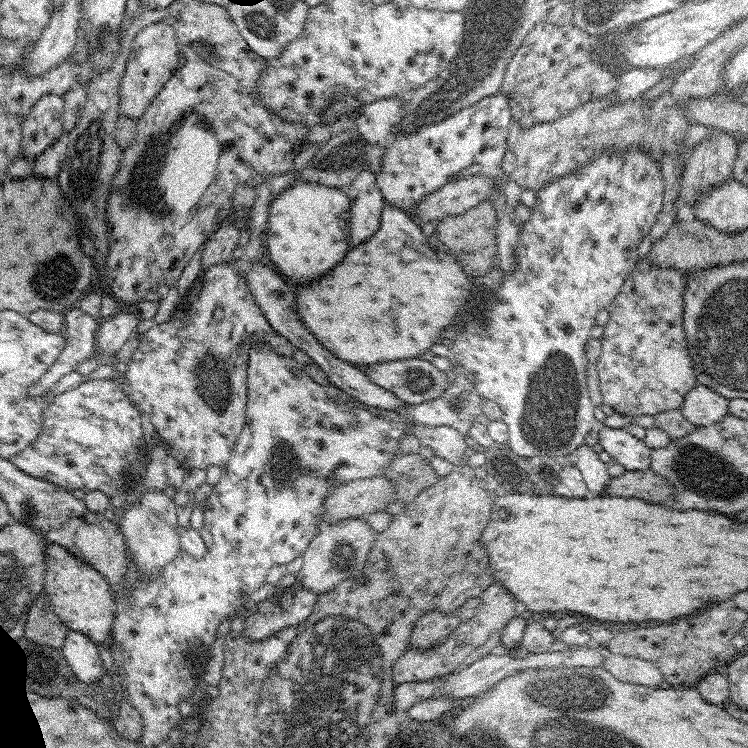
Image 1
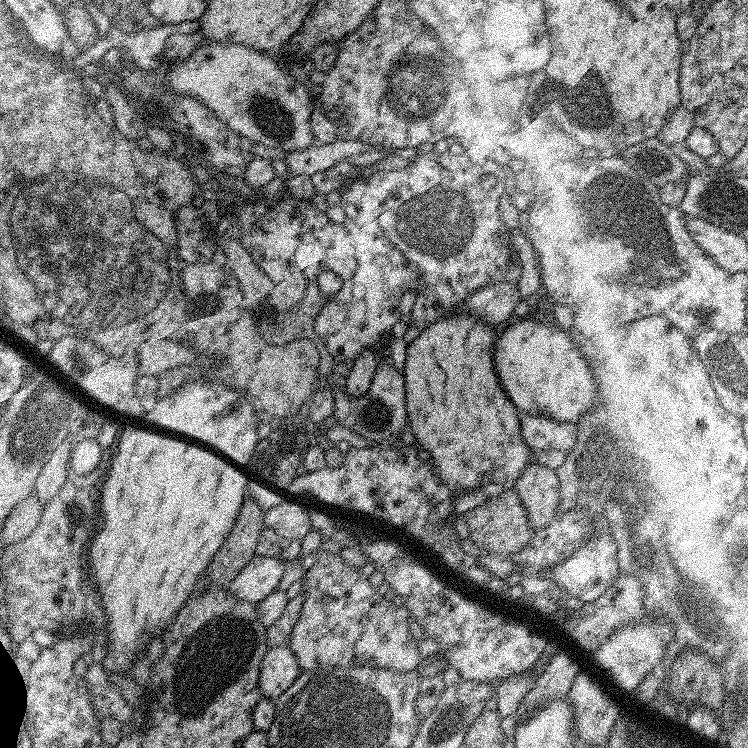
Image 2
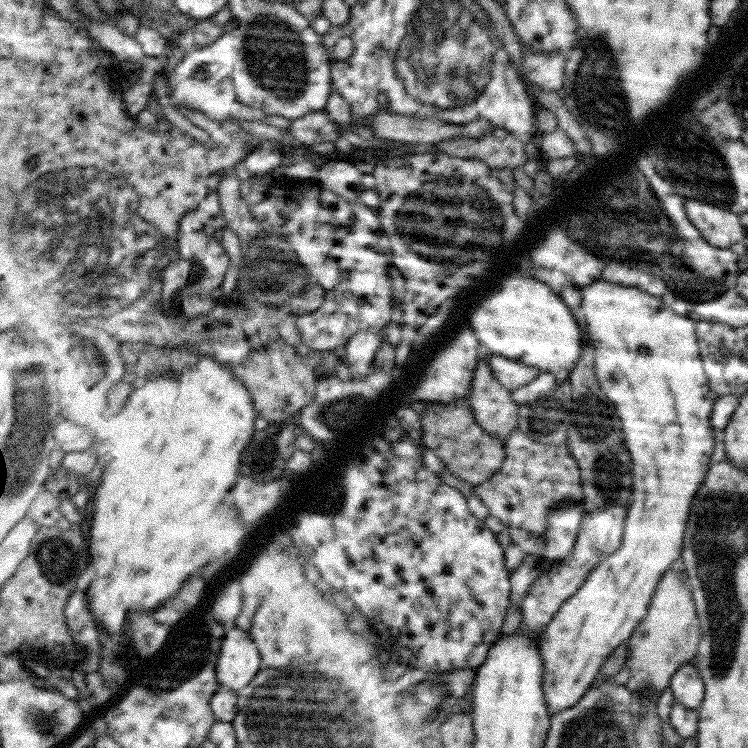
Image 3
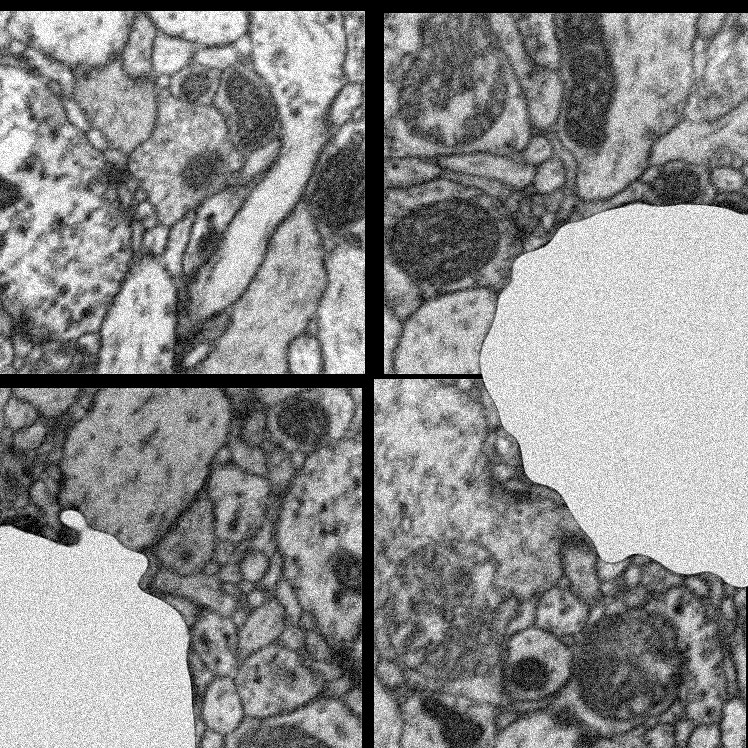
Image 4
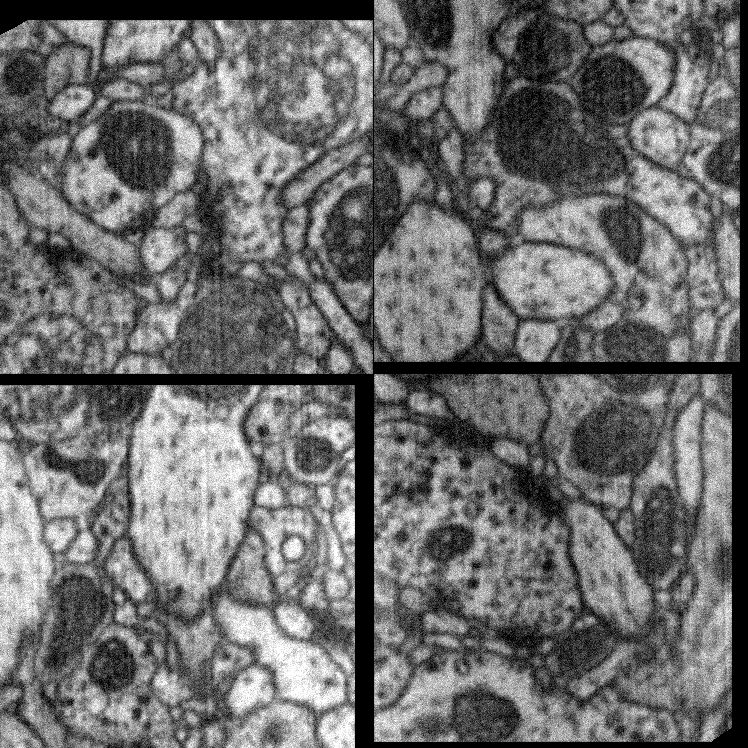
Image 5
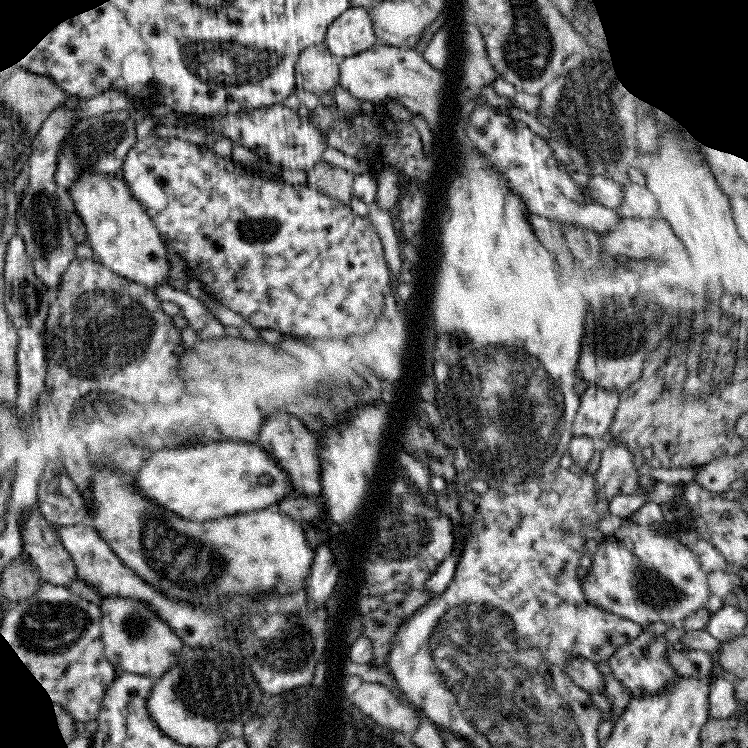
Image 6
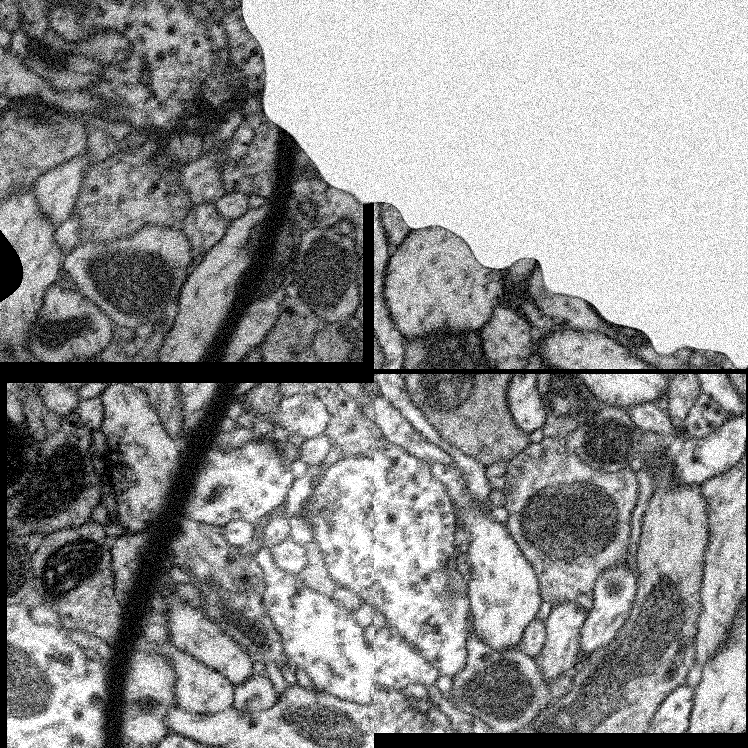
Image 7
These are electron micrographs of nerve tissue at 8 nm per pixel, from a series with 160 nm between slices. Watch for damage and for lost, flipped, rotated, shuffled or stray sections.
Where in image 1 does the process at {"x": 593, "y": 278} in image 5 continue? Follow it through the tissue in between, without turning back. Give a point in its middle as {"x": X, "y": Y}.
{"x": 308, "y": 226}

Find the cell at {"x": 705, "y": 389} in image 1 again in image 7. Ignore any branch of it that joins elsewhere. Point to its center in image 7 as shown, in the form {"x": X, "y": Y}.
{"x": 203, "y": 690}

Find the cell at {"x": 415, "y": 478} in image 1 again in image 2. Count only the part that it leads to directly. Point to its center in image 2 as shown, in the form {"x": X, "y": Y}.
{"x": 280, "y": 330}

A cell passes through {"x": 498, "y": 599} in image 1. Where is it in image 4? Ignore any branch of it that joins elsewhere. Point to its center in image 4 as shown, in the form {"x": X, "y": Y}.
{"x": 443, "y": 731}

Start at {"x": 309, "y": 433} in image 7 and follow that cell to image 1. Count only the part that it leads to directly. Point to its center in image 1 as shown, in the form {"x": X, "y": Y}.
{"x": 418, "y": 379}

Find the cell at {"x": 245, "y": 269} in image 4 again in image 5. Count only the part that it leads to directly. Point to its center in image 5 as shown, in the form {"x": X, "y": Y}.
{"x": 649, "y": 265}

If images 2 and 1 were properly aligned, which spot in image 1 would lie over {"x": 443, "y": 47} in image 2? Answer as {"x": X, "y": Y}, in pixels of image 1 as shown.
{"x": 35, "y": 408}

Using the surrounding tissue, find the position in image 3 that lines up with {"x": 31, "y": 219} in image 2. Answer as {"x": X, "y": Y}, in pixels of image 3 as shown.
{"x": 36, "y": 210}

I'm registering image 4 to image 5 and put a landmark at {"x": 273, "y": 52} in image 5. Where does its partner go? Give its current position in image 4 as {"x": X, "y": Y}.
{"x": 440, "y": 50}

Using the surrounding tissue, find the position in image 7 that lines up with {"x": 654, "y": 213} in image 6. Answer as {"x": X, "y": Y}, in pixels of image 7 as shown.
{"x": 69, "y": 391}

